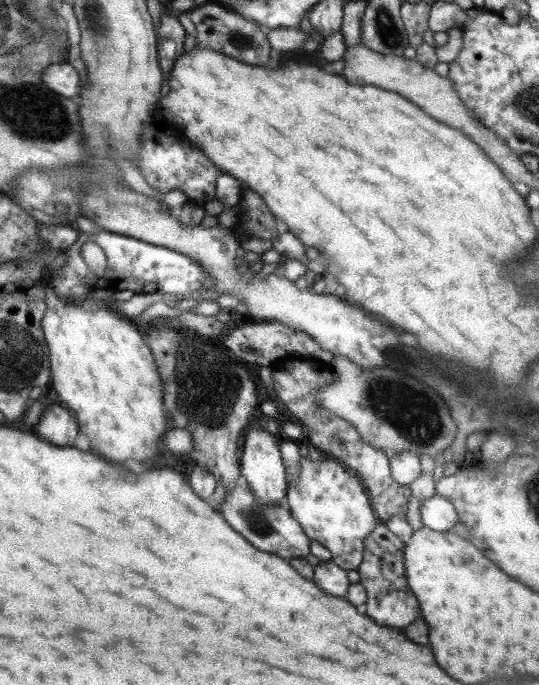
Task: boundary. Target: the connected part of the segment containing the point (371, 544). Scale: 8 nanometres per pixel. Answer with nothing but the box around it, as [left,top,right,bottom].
[357,522,420,628]

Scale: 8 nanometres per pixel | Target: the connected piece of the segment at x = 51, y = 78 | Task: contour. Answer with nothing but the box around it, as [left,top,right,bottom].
[42,62,84,102]

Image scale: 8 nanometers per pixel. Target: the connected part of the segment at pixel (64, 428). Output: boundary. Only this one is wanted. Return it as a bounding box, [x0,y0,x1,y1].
[34,402,79,446]

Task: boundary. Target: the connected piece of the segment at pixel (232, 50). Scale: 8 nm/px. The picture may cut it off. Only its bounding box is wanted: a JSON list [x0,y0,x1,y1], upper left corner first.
[189,1,272,66]

